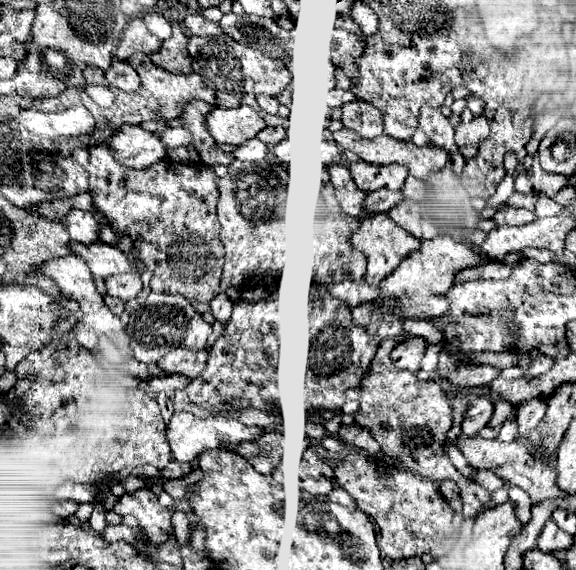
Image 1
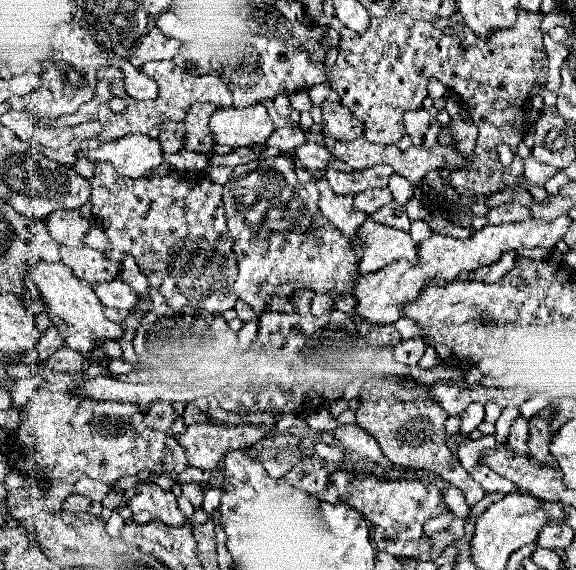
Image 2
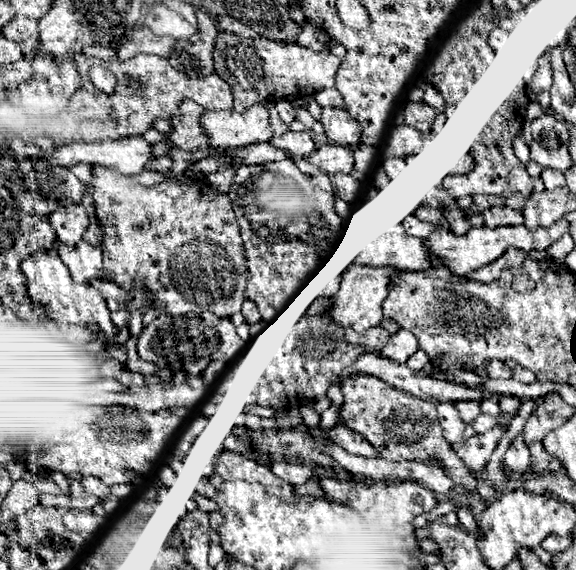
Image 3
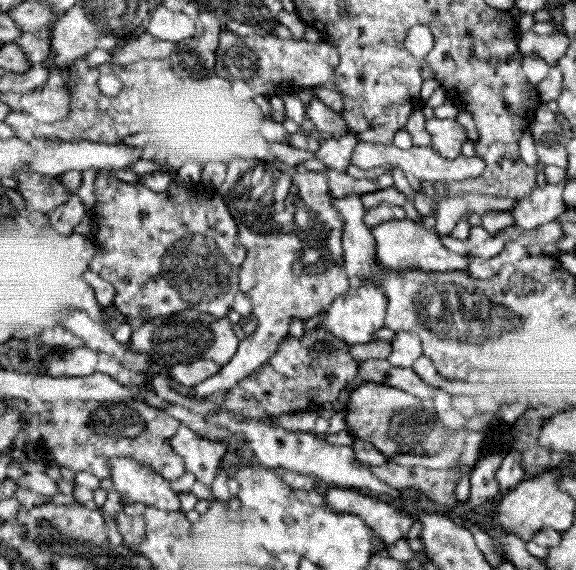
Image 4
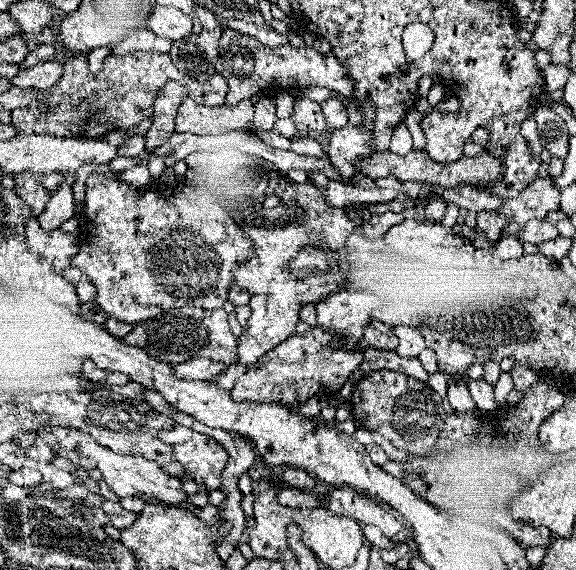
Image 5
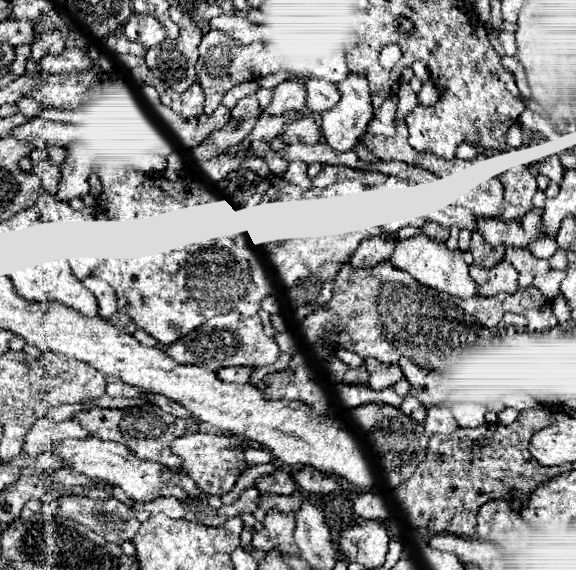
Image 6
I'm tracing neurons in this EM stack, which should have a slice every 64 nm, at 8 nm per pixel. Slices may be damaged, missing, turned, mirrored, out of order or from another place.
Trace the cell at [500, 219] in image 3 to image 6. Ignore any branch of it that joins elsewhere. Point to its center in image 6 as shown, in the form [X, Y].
[484, 256]

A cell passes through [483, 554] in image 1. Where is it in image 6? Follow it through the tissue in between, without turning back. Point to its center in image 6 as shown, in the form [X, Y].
[571, 496]

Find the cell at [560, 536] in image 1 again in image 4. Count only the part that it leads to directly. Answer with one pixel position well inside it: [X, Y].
[547, 537]

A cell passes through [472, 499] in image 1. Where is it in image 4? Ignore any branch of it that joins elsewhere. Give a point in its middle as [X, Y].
[394, 422]

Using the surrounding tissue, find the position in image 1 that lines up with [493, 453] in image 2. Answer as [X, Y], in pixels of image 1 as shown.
[496, 452]

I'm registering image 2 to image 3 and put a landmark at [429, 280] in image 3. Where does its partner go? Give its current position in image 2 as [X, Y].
[433, 282]

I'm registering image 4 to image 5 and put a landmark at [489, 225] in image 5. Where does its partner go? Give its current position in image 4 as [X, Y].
[490, 226]

